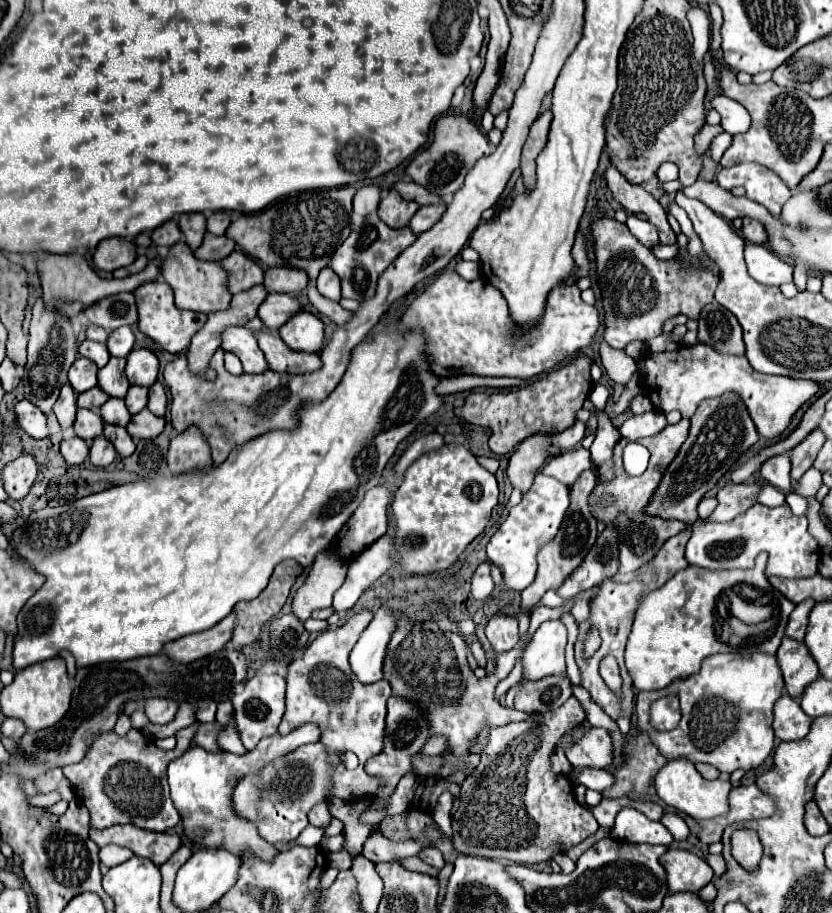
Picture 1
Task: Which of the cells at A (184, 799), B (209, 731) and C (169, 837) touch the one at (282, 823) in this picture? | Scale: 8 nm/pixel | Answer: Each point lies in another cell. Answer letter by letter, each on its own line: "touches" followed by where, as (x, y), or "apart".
A: touches (254, 775)
B: apart
C: apart

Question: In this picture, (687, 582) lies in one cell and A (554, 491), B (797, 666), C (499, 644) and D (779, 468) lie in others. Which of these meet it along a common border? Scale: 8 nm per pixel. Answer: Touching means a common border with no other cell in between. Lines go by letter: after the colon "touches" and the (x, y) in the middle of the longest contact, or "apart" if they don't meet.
A: apart
B: apart
C: apart
D: apart

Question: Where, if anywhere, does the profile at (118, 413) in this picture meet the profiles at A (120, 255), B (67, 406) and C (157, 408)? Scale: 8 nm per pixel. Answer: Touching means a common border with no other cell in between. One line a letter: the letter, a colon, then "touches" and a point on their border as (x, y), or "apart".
A: apart
B: apart
C: apart

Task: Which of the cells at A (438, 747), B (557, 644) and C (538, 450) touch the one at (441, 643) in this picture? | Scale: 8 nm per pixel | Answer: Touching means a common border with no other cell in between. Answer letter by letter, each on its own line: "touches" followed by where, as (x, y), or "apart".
A: touches (445, 736)
B: touches (540, 625)
C: apart

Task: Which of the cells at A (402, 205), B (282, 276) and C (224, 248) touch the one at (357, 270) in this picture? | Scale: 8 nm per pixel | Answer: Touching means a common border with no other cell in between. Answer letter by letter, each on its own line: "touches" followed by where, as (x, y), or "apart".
A: touches (389, 225)
B: apart
C: apart

